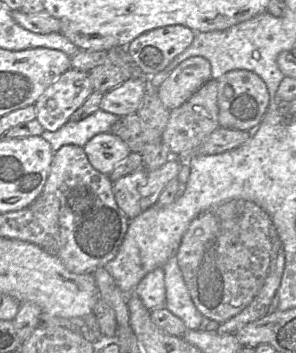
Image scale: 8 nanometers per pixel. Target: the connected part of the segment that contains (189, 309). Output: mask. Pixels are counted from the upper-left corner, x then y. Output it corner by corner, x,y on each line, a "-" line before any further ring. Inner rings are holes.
176,255
162,267
166,289
165,309
183,321
188,330
199,330
204,316
195,307
181,271

